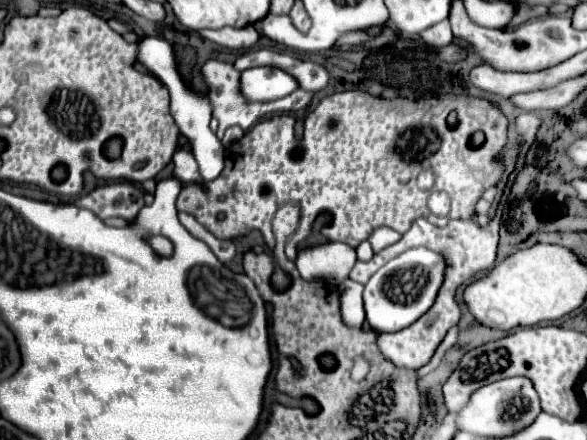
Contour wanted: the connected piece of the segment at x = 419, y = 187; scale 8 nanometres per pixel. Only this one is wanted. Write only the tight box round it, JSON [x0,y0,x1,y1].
[176,90,508,260]

